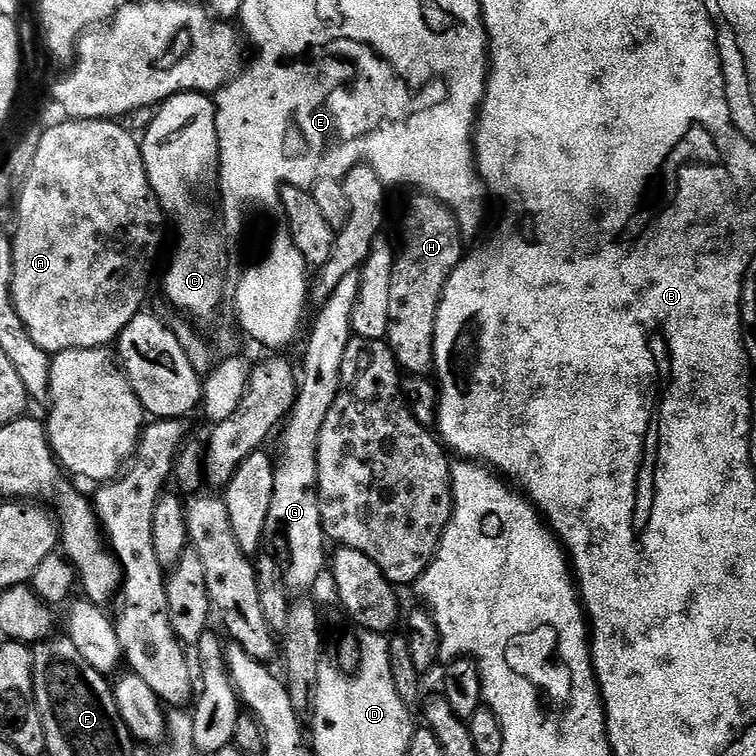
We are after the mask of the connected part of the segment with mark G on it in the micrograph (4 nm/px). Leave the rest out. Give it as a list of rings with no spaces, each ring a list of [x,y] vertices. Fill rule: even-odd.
[[[351,272],[342,278],[338,290],[324,300],[320,314],[312,326],[312,333],[304,344],[304,365],[298,368],[298,387],[296,401],[286,423],[283,425],[284,437],[280,440],[280,458],[275,459],[274,498],[270,498],[269,529],[284,539],[284,548],[288,551],[288,564],[284,568],[284,585],[292,594],[308,594],[326,572],[326,537],[322,526],[320,496],[316,492],[318,464],[316,450],[326,414],[336,401],[342,378],[342,358],[346,358],[352,341],[352,319],[354,302],[358,302],[358,290],[362,276],[360,272]]]

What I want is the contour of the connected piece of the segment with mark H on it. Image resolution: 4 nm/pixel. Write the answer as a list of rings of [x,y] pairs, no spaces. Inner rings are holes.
[[[416,194],[413,197],[412,205],[404,216],[404,249],[401,250],[396,264],[391,265],[390,330],[387,342],[405,373],[427,377],[436,362],[436,315],[440,309],[440,300],[444,296],[444,287],[450,274],[460,265],[465,255],[466,247],[460,241],[461,221],[457,220],[450,208],[439,204],[433,196]]]

